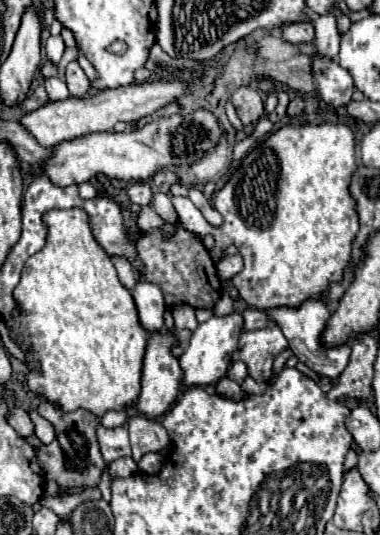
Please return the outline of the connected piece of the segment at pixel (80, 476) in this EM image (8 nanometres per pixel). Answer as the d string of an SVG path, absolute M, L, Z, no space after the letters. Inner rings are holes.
M41 402L37 412L45 420L49 420L55 428L55 440L51 444L41 444L35 436L29 438L29 442L37 450L37 458L39 458L39 464L43 468L47 480L55 480L63 488L77 488L77 486L95 488L99 484L101 472L105 468L105 460L99 452L97 434L95 434L97 426L99 426L97 416L91 414L89 410L83 410L83 408L79 408L75 412L61 412L47 402Z

